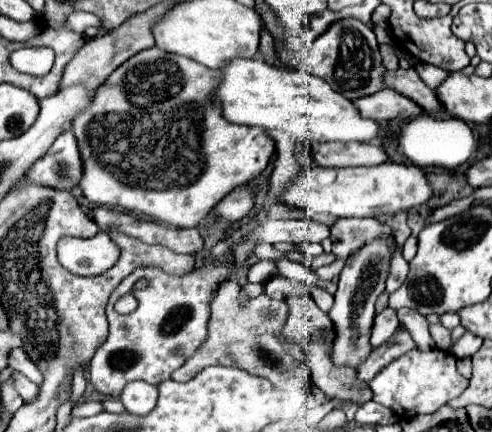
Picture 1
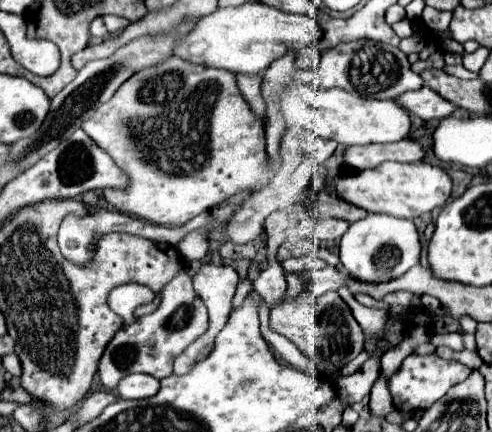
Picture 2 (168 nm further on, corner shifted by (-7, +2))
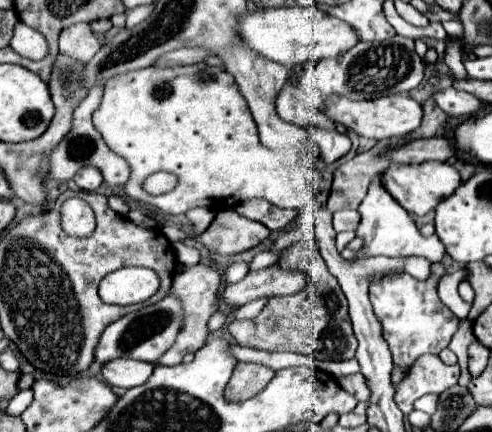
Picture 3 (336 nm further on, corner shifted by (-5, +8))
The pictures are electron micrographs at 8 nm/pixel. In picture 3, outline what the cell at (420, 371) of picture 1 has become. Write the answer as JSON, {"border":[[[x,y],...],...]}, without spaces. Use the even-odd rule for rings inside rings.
{"border":[[[420,356],[396,386],[396,404],[404,414],[412,412],[414,400],[426,394],[440,394],[458,384],[460,366],[448,366],[438,356]]]}

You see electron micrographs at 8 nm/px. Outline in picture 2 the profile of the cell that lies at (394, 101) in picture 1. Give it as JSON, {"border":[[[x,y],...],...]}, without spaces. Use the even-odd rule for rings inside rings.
{"border":[[[422,86],[420,90],[402,94],[396,102],[400,102],[400,106],[404,106],[408,112],[420,116],[424,122],[442,120],[456,112],[456,106],[452,102],[444,100],[440,94],[436,94],[428,86]]]}

